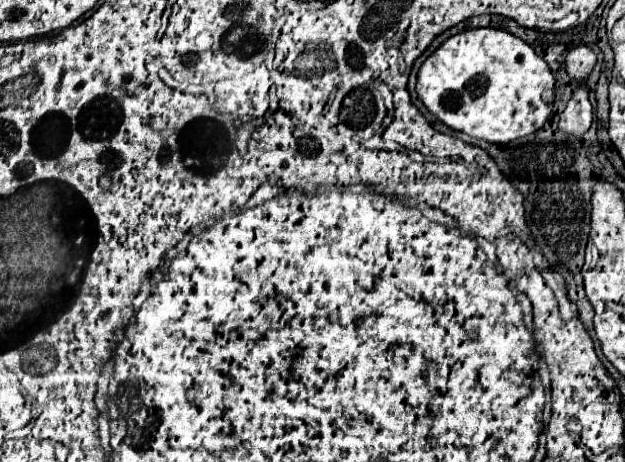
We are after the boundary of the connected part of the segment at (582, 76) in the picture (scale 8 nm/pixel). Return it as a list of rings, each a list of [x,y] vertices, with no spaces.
[[[575,46],[565,58],[566,70],[570,77],[584,81],[596,64],[595,52],[587,46]]]

